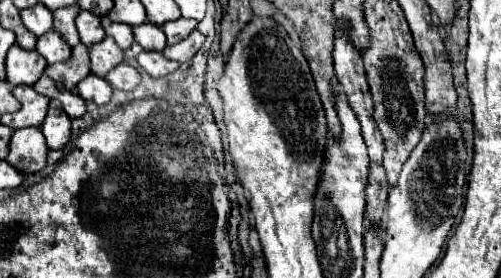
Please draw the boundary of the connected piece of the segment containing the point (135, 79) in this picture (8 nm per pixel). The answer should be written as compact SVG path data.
M120 63L116 65L112 71L108 71L108 75L104 77L114 89L122 89L122 91L132 91L138 83L140 83L140 73L128 65L128 63Z

